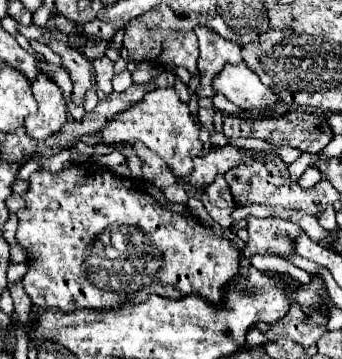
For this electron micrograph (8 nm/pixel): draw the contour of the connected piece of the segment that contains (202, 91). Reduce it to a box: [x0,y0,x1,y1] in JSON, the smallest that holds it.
[196,26,242,98]

